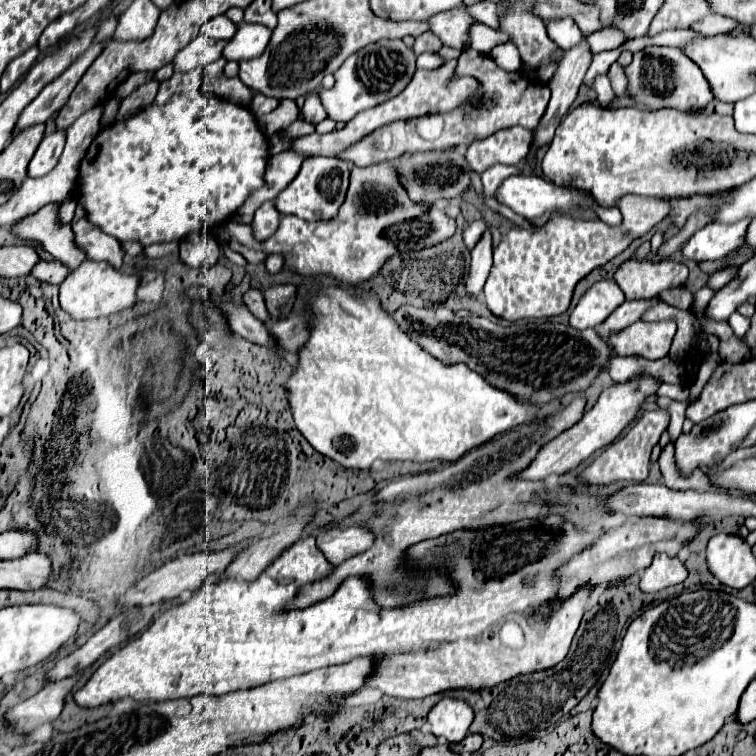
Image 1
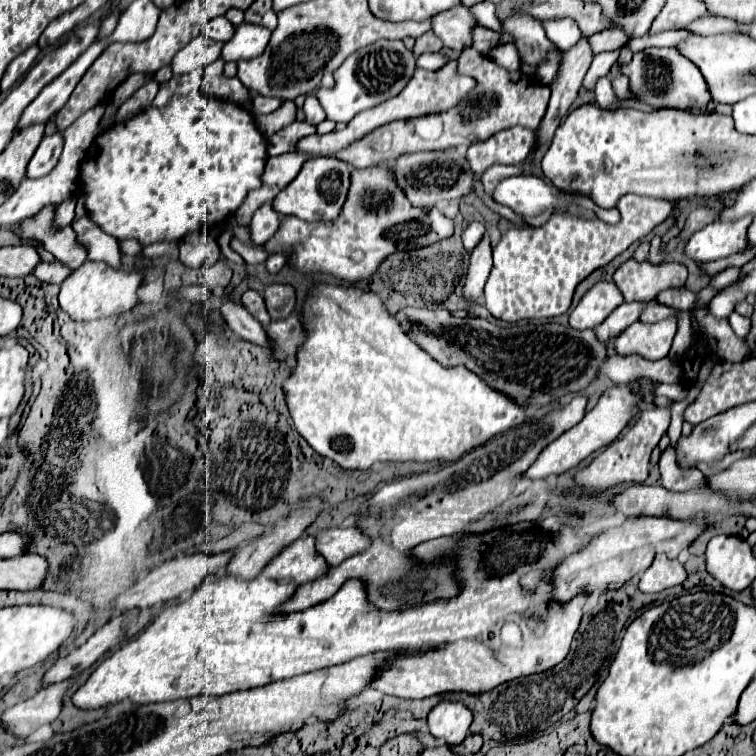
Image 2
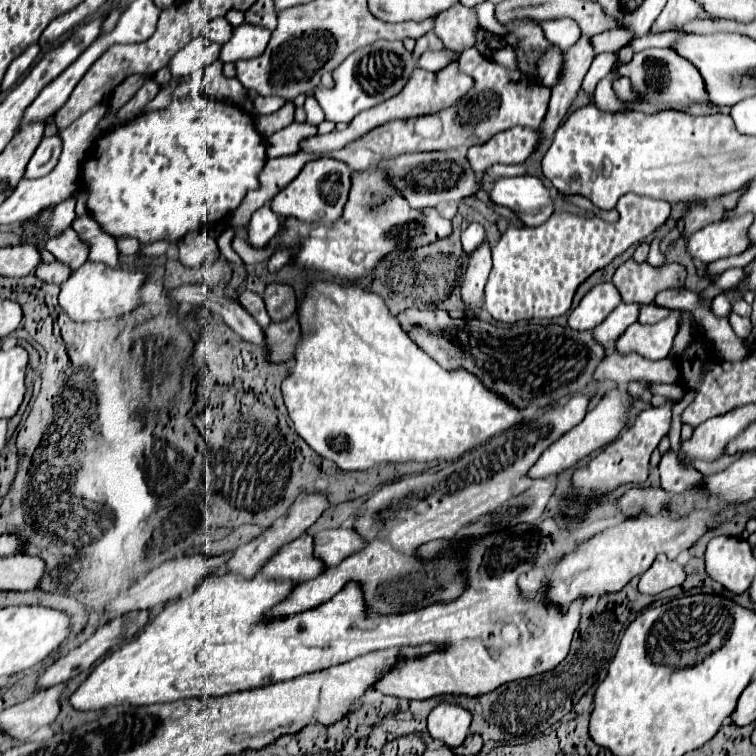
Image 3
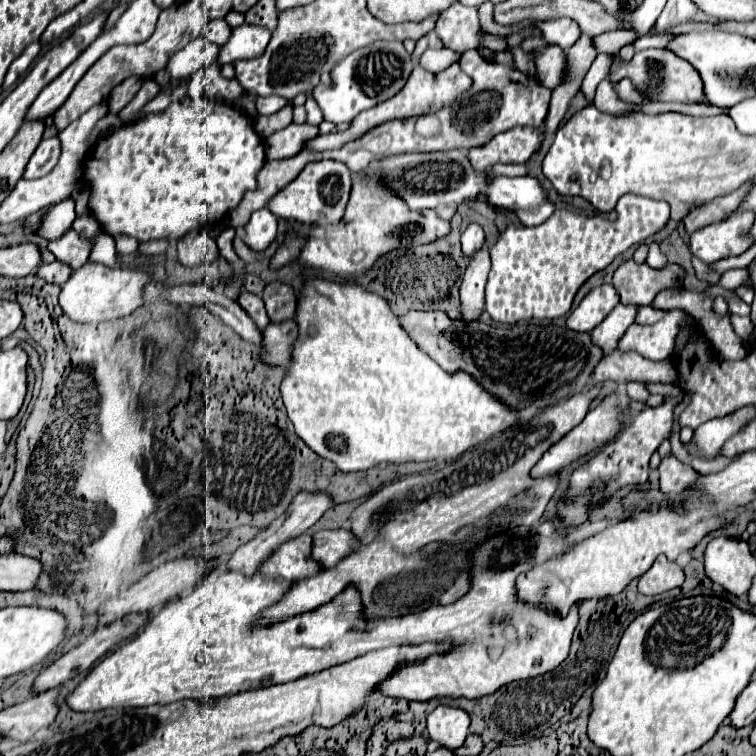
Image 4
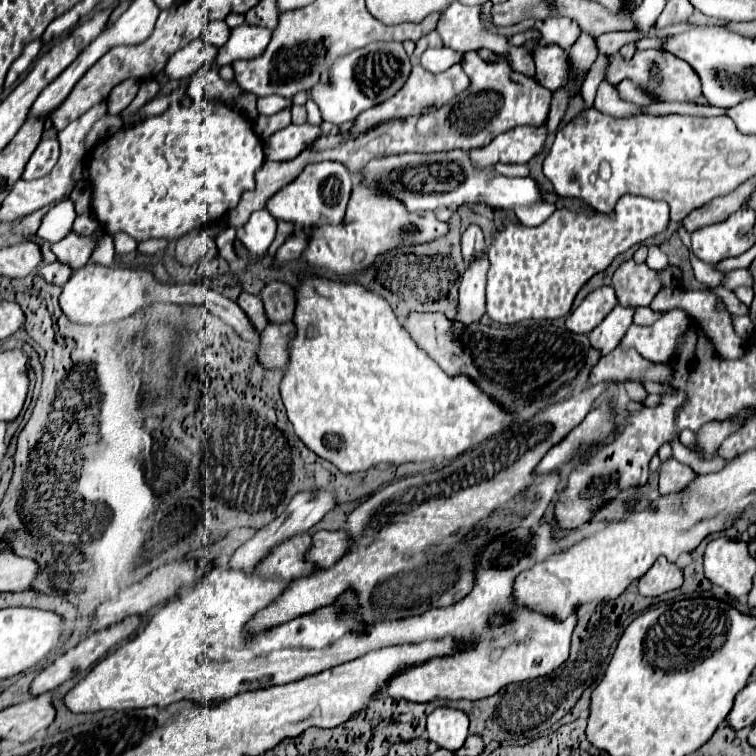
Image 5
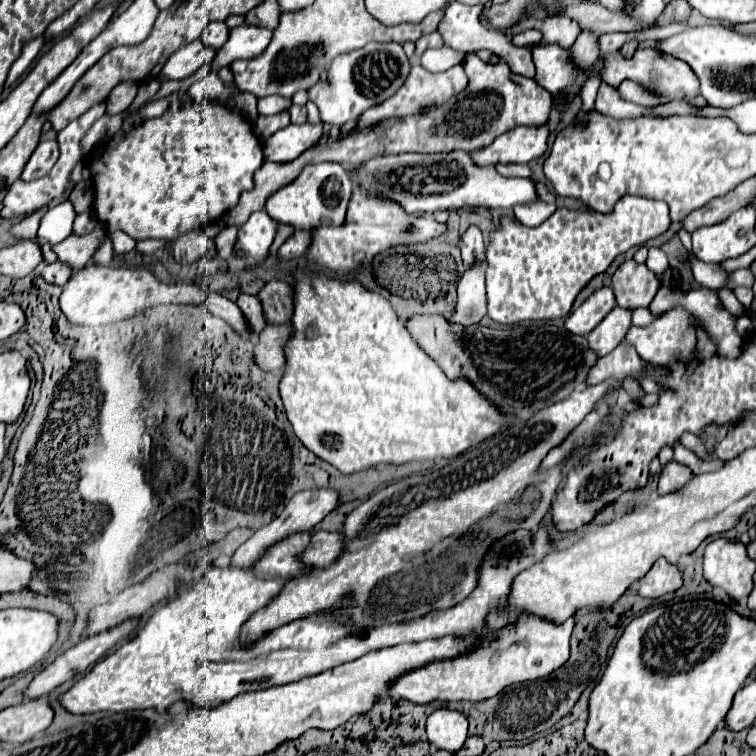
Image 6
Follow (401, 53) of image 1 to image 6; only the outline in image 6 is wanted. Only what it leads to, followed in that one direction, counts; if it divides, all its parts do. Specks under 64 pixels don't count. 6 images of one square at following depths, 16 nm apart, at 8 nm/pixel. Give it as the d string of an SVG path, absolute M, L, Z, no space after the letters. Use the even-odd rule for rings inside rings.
M372 42L352 50L346 56L336 56L328 66L326 82L318 82L308 90L308 100L318 106L320 120L332 126L342 126L358 118L364 110L388 100L406 80L410 60L396 42Z

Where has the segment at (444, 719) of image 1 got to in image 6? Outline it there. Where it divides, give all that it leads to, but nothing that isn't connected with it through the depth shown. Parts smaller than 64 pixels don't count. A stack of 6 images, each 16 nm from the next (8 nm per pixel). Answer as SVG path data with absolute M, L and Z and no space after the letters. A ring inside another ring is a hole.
M440 708L428 716L426 736L432 746L438 750L458 752L468 736L468 720L462 712Z

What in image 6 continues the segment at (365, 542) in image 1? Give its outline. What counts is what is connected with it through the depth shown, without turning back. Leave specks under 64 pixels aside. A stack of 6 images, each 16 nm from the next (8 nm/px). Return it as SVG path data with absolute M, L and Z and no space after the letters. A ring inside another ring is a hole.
M316 532L308 548L300 554L300 562L310 568L328 568L344 550L344 540L338 532Z

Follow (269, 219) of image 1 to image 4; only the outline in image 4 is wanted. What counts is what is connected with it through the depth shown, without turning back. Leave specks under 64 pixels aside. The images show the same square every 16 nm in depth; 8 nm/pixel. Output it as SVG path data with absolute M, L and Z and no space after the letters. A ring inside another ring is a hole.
M262 208L252 214L248 224L244 226L244 232L240 232L240 238L252 252L260 254L272 244L272 240L276 238L276 230L278 230L276 216L268 208Z

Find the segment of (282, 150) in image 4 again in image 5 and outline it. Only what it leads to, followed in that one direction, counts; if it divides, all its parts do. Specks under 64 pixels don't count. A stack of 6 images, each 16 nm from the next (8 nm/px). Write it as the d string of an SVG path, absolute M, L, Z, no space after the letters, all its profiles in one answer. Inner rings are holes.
M290 124L282 130L278 130L276 134L272 134L266 142L264 142L264 156L266 160L274 160L274 162L284 162L284 160L292 160L296 158L300 152L304 152L312 142L316 142L322 136L320 124L312 126L312 124Z

